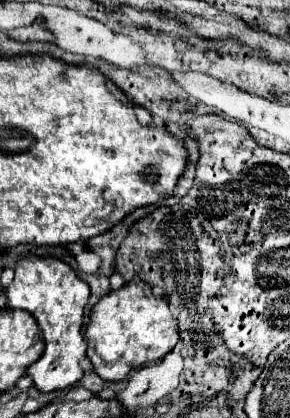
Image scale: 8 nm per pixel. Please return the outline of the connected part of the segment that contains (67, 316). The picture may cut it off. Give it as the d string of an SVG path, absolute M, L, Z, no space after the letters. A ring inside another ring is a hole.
M26 254L16 262L14 280L4 290L8 298L8 308L28 310L42 330L44 336L44 354L38 362L28 368L34 384L42 392L64 390L74 386L84 370L80 358L86 356L86 340L82 336L84 308L88 304L90 286L78 278L78 274L62 260L52 256L32 256Z

